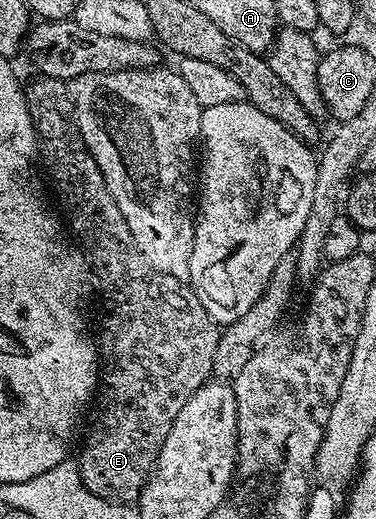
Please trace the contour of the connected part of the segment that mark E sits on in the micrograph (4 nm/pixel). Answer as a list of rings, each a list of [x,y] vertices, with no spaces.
[[[35,75],[31,82],[26,82],[25,96],[27,110],[35,125],[38,160],[41,165],[43,160],[51,176],[51,185],[67,212],[66,224],[74,240],[81,246],[93,270],[94,280],[96,277],[103,288],[103,322],[97,332],[101,366],[101,392],[97,397],[99,418],[83,445],[83,454],[77,457],[79,474],[83,476],[83,483],[90,493],[112,497],[119,503],[131,503],[138,498],[143,484],[151,476],[165,443],[165,435],[169,435],[173,427],[173,419],[177,419],[181,407],[185,407],[191,396],[207,384],[212,376],[215,356],[221,350],[221,329],[205,311],[205,307],[201,307],[198,292],[187,281],[179,281],[173,275],[165,275],[154,269],[137,247],[129,231],[129,223],[125,223],[125,215],[121,215],[121,207],[117,207],[105,183],[105,175],[101,167],[97,167],[97,159],[93,159],[87,150],[79,126],[75,123],[75,104],[68,82],[56,77]]]

